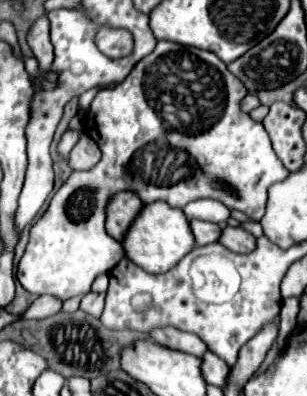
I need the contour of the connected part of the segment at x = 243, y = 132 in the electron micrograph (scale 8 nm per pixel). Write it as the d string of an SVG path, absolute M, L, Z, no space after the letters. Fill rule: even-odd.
M160 40L154 52L140 60L120 84L100 90L86 112L86 126L102 150L102 160L92 170L72 172L50 200L44 216L30 228L30 242L16 272L20 284L30 294L50 294L62 302L88 294L96 274L110 272L124 258L124 248L104 228L108 202L118 192L134 192L144 204L164 200L176 208L184 208L196 198L214 198L230 210L240 210L252 220L260 220L266 212L268 188L278 180L286 180L290 172L272 150L264 126L240 112L238 104L244 96L244 84L230 74L218 56L166 40ZM186 82L200 82L200 106L198 100L190 100L190 94L186 94Z

